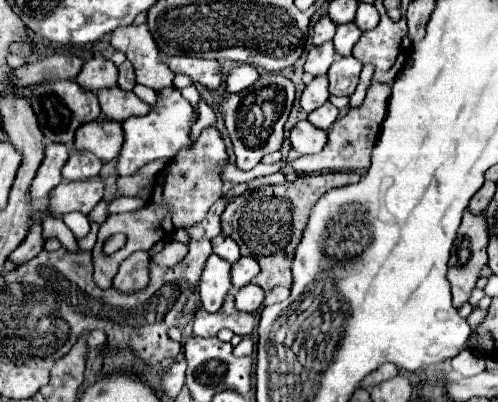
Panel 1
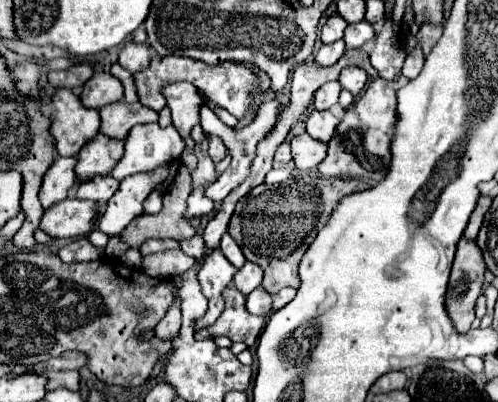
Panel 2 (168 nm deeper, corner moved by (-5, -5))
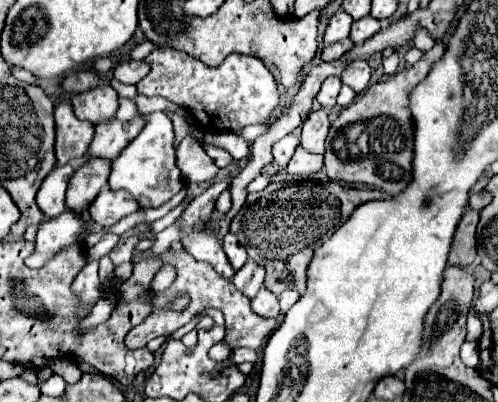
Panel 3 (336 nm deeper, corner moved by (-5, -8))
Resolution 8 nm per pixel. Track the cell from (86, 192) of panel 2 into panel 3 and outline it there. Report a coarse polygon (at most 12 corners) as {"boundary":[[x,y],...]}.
{"boundary":[[108,186],[92,202],[88,214],[100,226],[140,210],[124,190]]}

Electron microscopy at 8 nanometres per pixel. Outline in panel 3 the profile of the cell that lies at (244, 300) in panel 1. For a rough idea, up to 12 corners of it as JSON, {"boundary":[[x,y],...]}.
{"boundary":[[262,288],[252,310],[262,318],[280,314],[278,298]]}

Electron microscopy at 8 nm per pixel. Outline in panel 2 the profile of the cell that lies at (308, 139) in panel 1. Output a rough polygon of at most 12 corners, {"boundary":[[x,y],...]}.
{"boundary":[[308,133],[292,139],[298,169],[314,169],[326,157],[326,143]]}

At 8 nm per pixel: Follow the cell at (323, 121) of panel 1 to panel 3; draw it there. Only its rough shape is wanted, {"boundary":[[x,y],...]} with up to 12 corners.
{"boundary":[[326,110],[310,112],[302,122],[300,146],[324,154],[330,130]]}

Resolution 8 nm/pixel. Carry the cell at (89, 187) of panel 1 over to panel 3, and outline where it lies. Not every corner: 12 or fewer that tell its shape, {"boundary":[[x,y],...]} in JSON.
{"boundary":[[66,210],[44,220],[28,268],[40,268],[80,242],[82,216]]}

